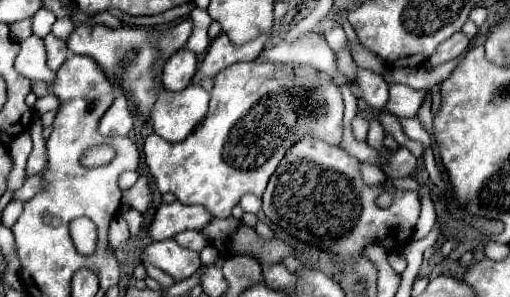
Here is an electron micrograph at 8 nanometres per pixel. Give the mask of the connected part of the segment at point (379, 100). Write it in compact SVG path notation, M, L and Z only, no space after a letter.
M360 66L356 68L356 76L352 80L354 84L360 86L362 90L362 100L376 108L376 110L384 110L384 104L388 102L388 86L384 82L382 76L376 76L370 70L362 70Z

